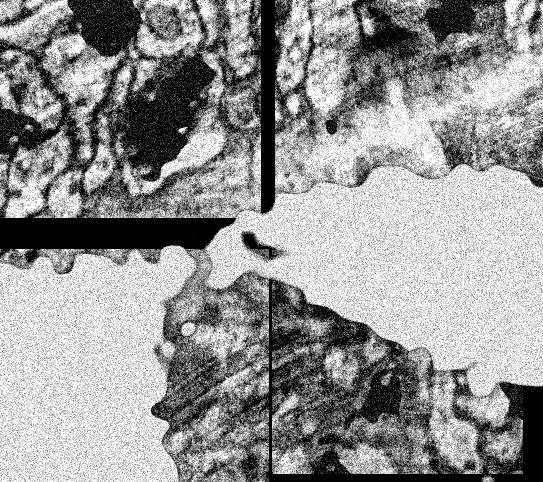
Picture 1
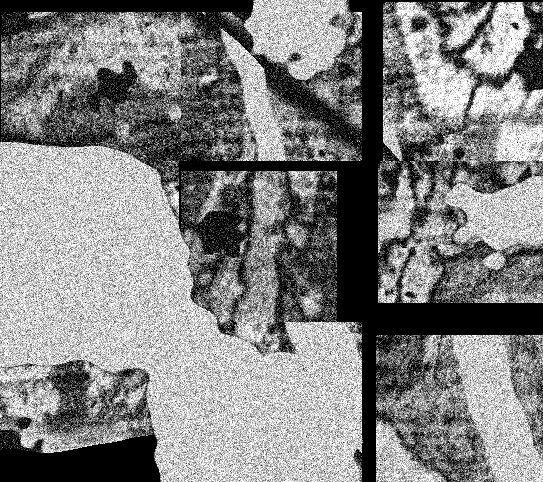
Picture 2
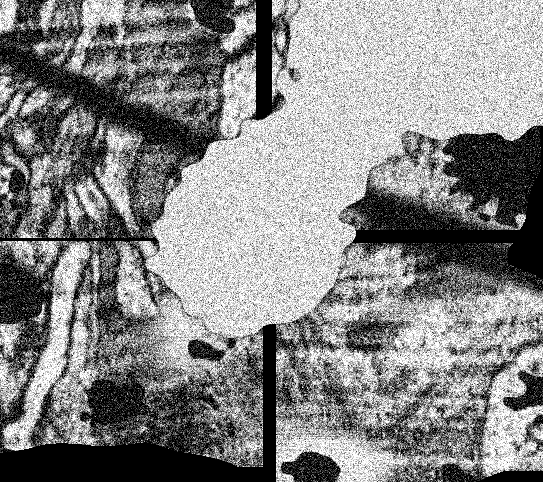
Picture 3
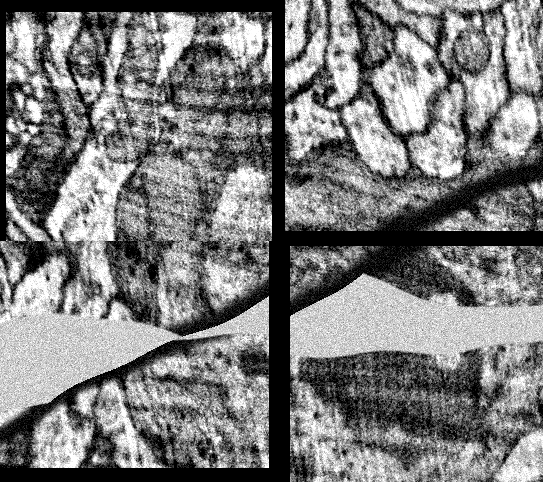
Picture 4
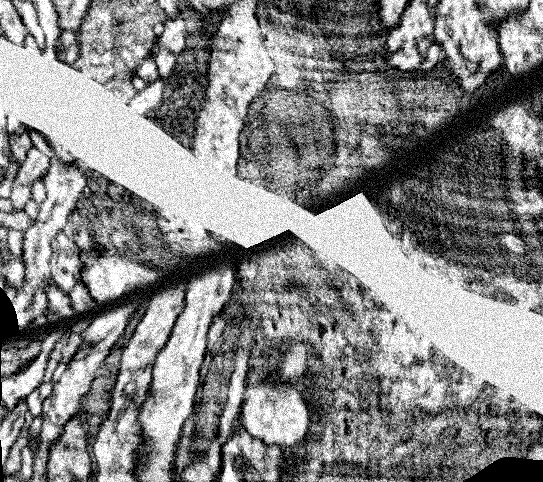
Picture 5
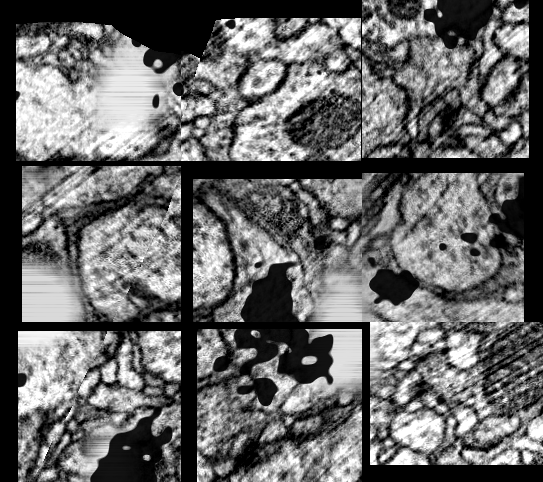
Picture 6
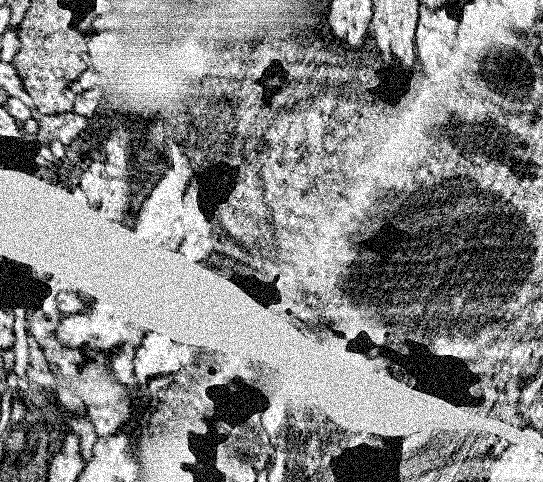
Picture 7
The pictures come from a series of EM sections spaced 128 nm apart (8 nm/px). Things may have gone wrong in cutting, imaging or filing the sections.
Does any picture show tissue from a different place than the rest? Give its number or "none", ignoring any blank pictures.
6

